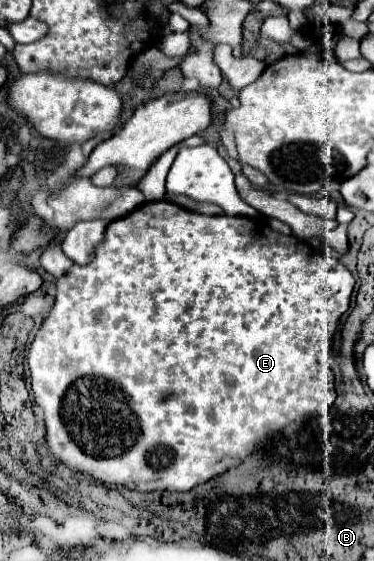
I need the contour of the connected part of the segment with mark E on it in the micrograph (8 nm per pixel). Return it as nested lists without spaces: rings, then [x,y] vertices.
[[[169,201],[143,203],[127,217],[109,223],[105,239],[97,245],[95,257],[89,265],[73,265],[69,273],[57,281],[55,303],[29,347],[27,363],[31,371],[31,387],[35,403],[43,413],[49,455],[53,455],[63,467],[75,473],[85,473],[93,481],[133,491],[189,491],[195,485],[225,473],[235,467],[235,463],[251,455],[253,447],[265,435],[281,431],[299,417],[331,409],[335,399],[331,375],[333,361],[327,359],[335,353],[333,335],[337,331],[339,317],[349,309],[353,285],[353,275],[335,257],[293,235],[273,231],[265,219],[227,215],[209,217]]]

